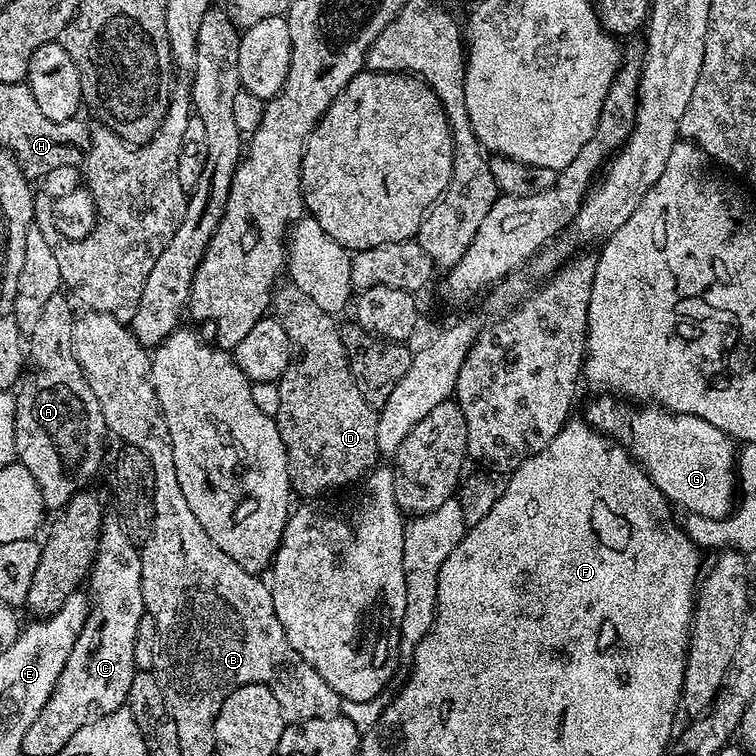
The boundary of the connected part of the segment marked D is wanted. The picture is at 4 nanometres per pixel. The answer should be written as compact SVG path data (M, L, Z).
M288 282L286 286L277 287L275 289L272 303L270 305L271 311L274 313L276 319L282 322L282 330L286 330L286 334L290 338L294 349L295 358L290 362L290 366L286 370L286 374L278 382L280 389L280 398L275 405L274 419L276 422L276 429L284 443L284 449L288 455L288 475L292 477L292 491L293 493L302 495L304 498L316 498L312 496L320 496L323 492L328 492L331 488L344 488L347 484L355 485L357 482L364 479L373 468L378 464L378 453L376 451L376 435L378 434L378 422L376 417L378 415L377 409L371 408L366 402L366 398L362 394L362 390L358 390L354 374L350 370L350 362L348 361L348 351L346 346L342 346L342 338L340 337L340 329L338 327L338 320L333 313L322 310L322 306L318 306L318 302L314 302L314 298L310 298L307 294L302 294L302 290L298 290L296 285Z

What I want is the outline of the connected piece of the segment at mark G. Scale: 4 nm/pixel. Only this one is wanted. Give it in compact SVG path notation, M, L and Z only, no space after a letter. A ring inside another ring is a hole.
M615 395L597 396L600 397L588 408L587 423L609 437L619 438L621 441L632 440L630 452L635 463L647 471L650 479L662 490L668 501L676 503L677 500L686 511L693 512L704 520L723 520L724 517L732 515L734 497L738 492L738 448L737 445L732 445L735 444L733 437L718 430L718 426L710 426L710 422L706 422L701 416L671 413L659 406L636 406L631 412L627 408L629 405L621 402Z

